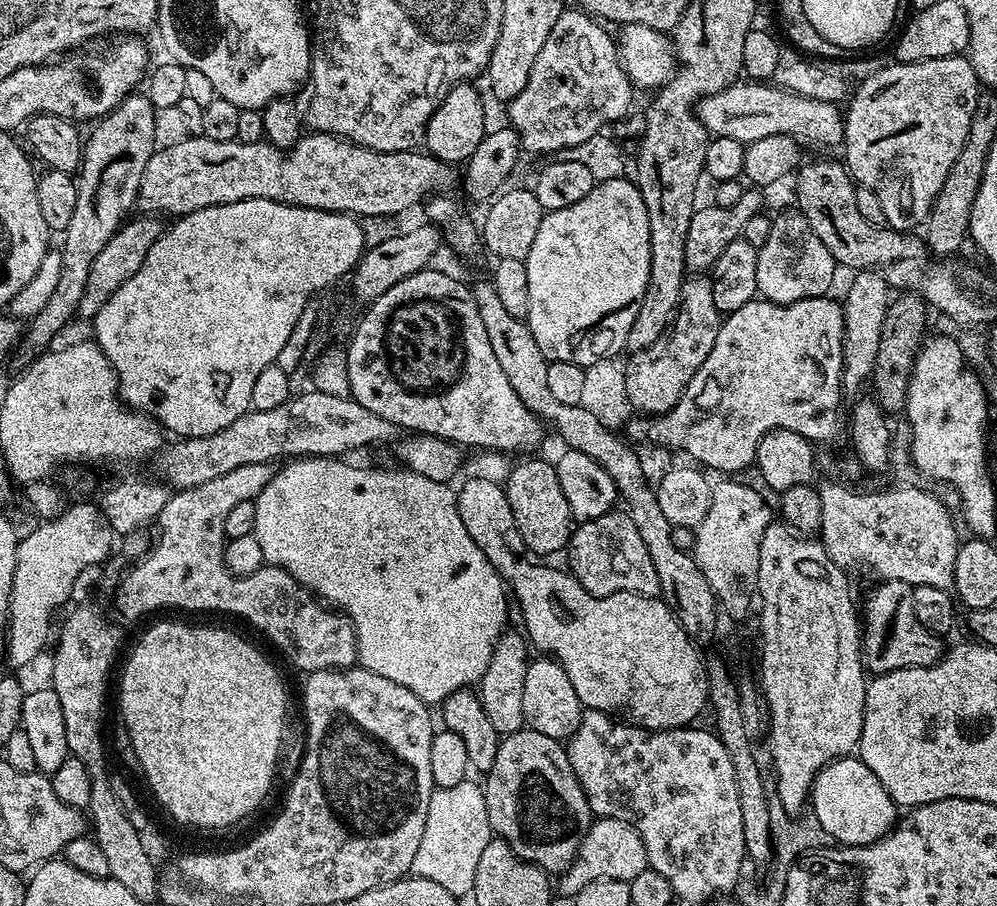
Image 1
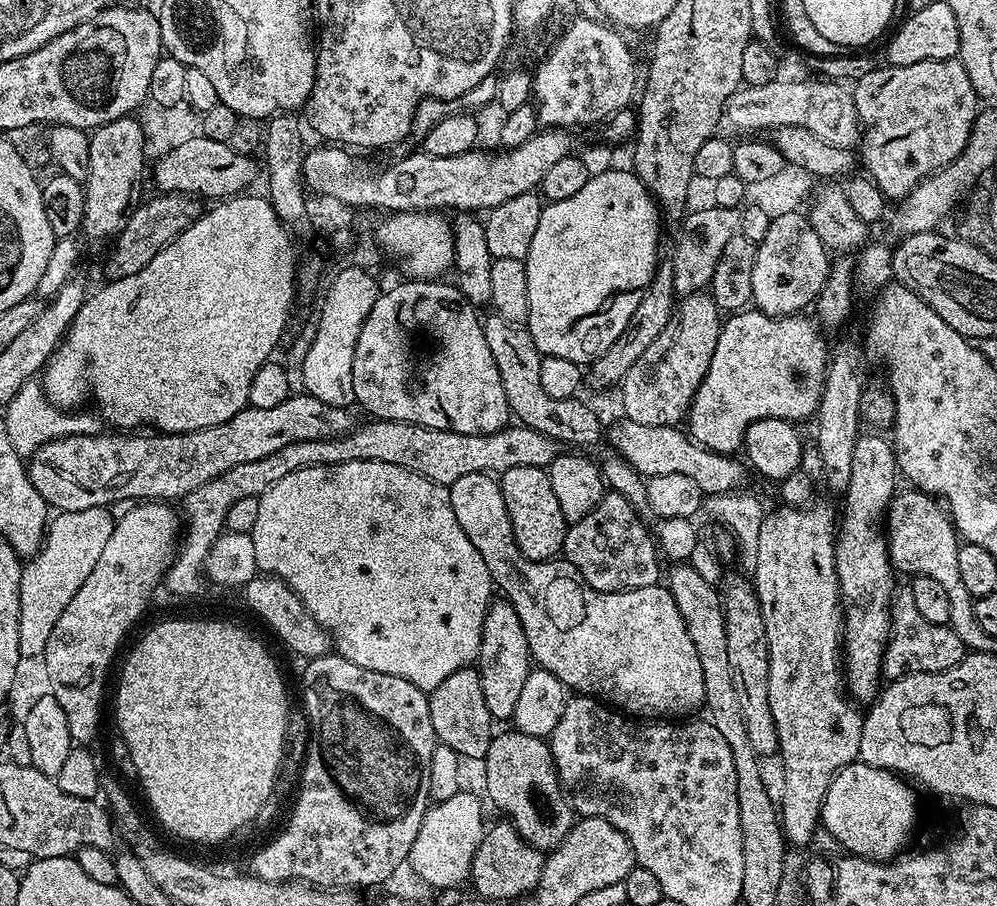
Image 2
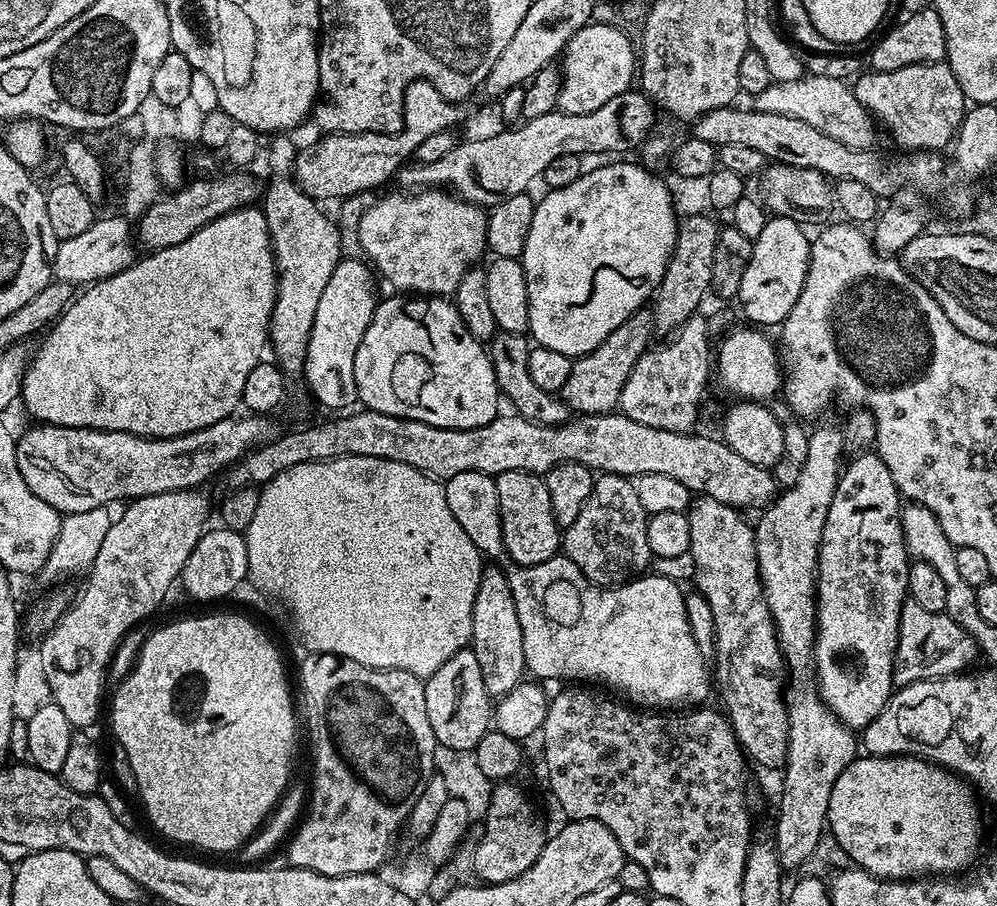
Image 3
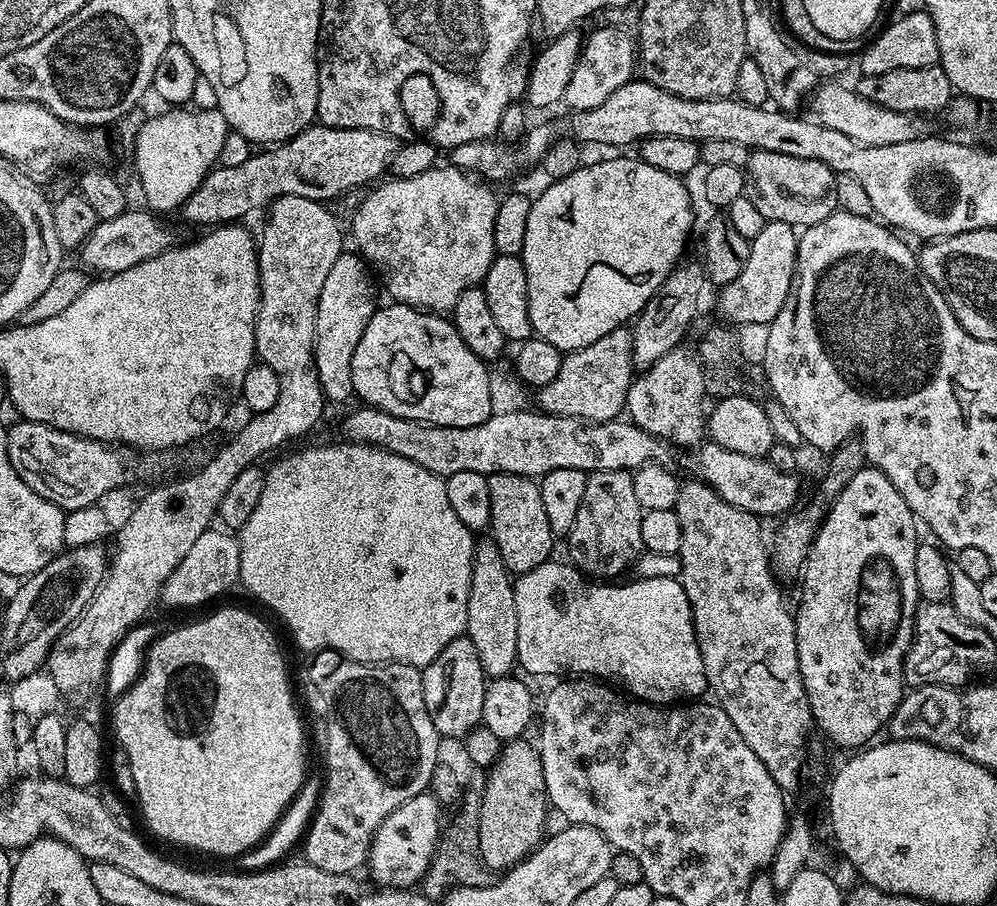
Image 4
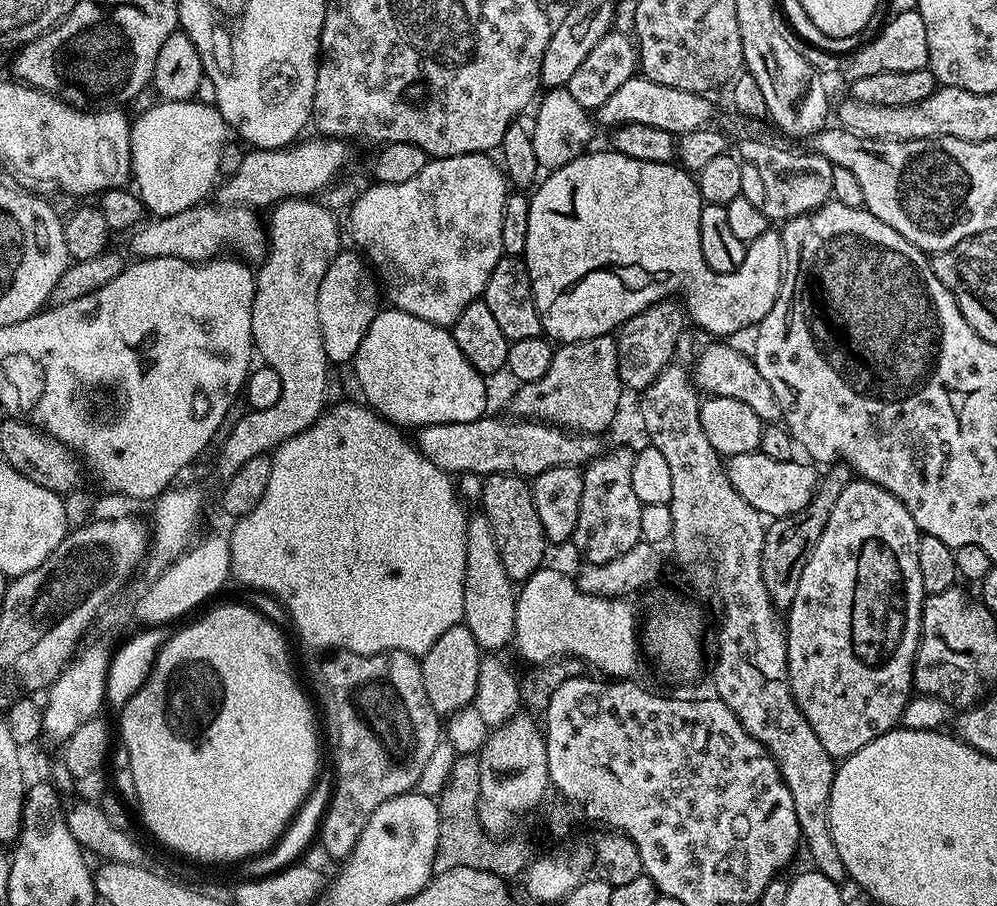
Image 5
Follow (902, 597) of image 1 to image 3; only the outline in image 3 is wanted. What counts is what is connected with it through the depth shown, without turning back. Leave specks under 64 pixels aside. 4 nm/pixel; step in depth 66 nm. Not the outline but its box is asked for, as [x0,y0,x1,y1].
[892,598,978,688]

